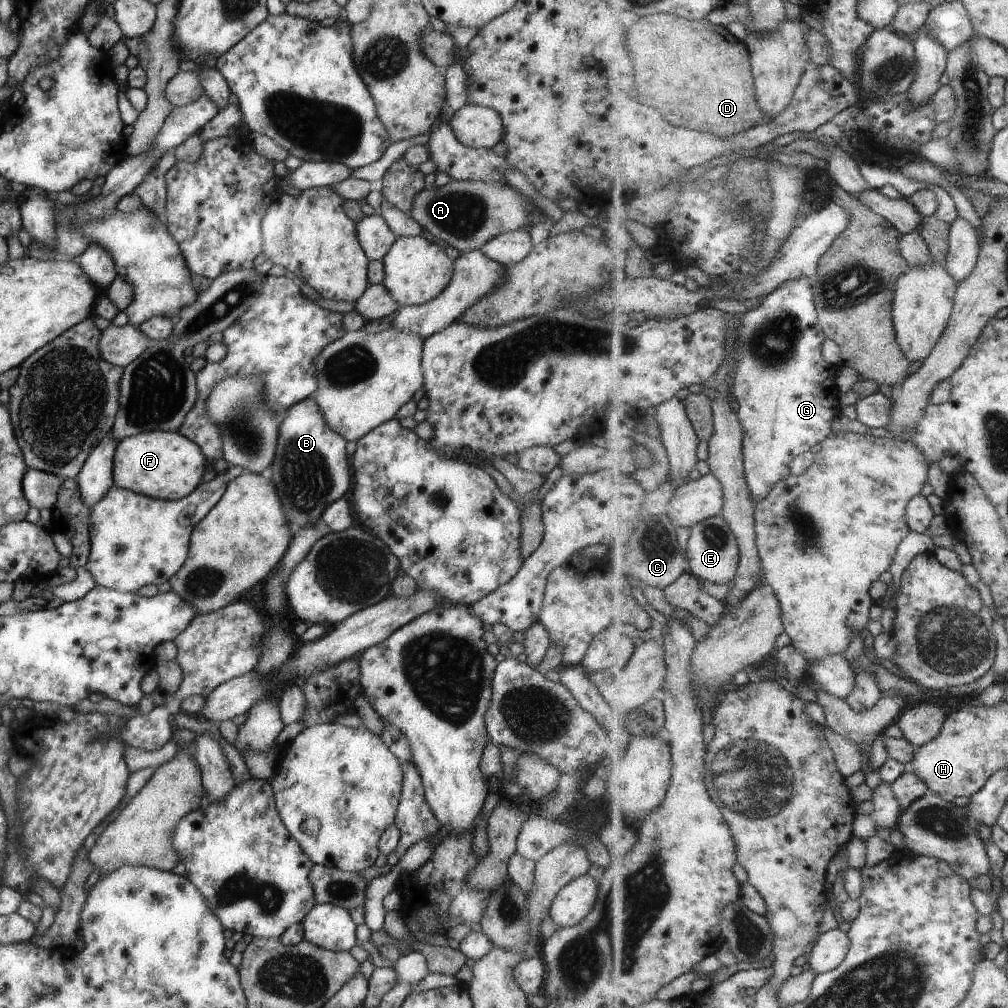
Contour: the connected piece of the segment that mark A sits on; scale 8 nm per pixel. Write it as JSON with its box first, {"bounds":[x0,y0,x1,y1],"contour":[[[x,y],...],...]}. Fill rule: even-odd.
{"bounds":[409,180,533,253],"contour":[[[450,180],[439,188],[422,189],[413,200],[409,214],[435,241],[463,253],[478,249],[481,244],[503,232],[524,227],[529,220],[527,212],[533,208],[531,203],[506,182]]]}

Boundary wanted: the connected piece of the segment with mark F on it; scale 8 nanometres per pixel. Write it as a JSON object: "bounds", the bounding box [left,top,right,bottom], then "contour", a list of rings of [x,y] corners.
{"bounds":[113,430,207,501],"contour":[[[151,430],[123,438],[113,452],[114,486],[142,496],[175,501],[190,494],[201,482],[207,460],[199,446],[171,431]]]}

